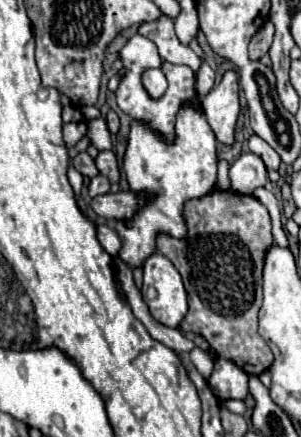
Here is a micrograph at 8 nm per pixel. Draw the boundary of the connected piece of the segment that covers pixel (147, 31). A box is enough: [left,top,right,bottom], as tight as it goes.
[139,17,201,71]

